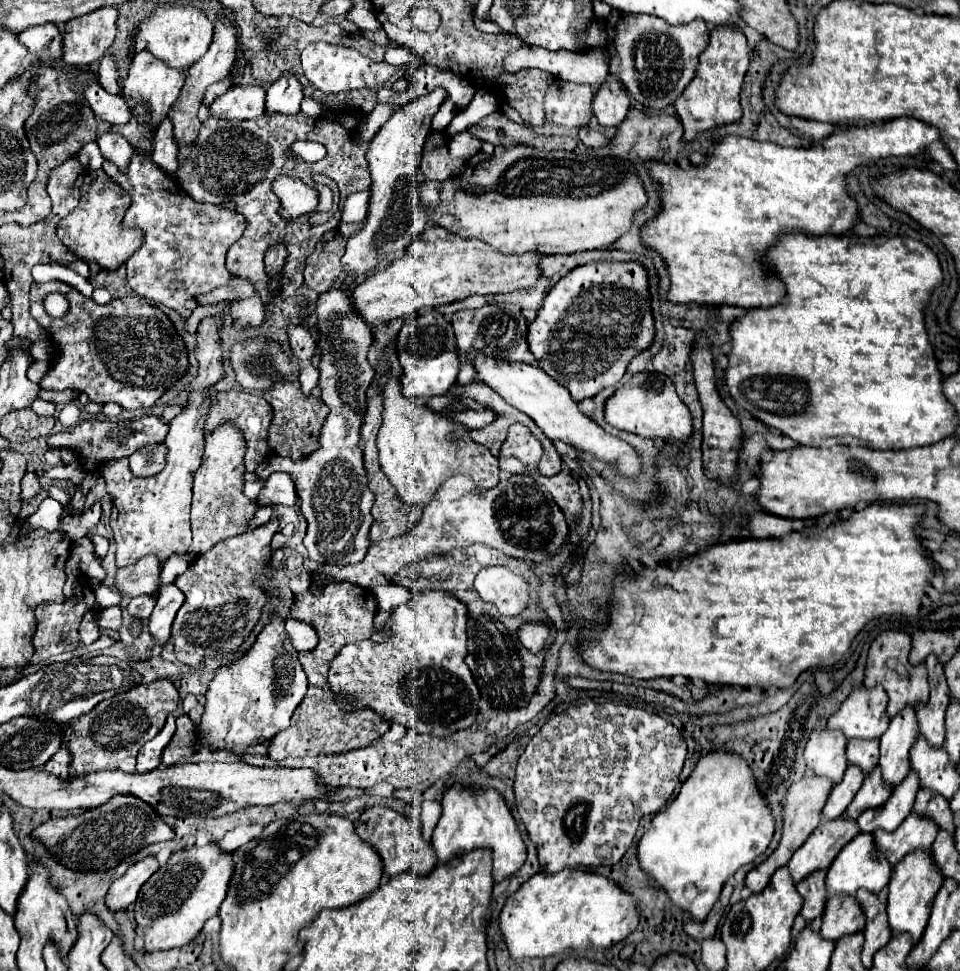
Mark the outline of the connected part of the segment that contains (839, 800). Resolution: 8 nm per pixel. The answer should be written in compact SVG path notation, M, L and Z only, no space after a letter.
M848 766L842 782L832 788L826 806L822 810L822 818L824 820L840 818L848 808L848 804L852 802L852 798L856 796L856 792L860 790L862 782L864 782L864 774L858 770L858 766Z

